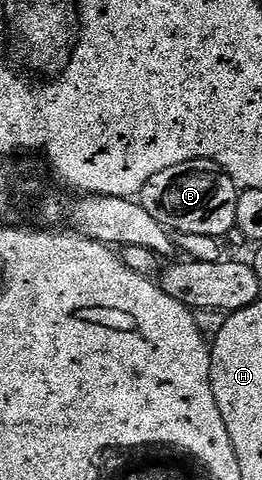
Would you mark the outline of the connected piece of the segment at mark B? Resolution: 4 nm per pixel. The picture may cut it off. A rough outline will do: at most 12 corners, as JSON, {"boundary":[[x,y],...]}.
{"boundary":[[213,159],[172,165],[140,202],[160,225],[218,239],[240,188]]}

